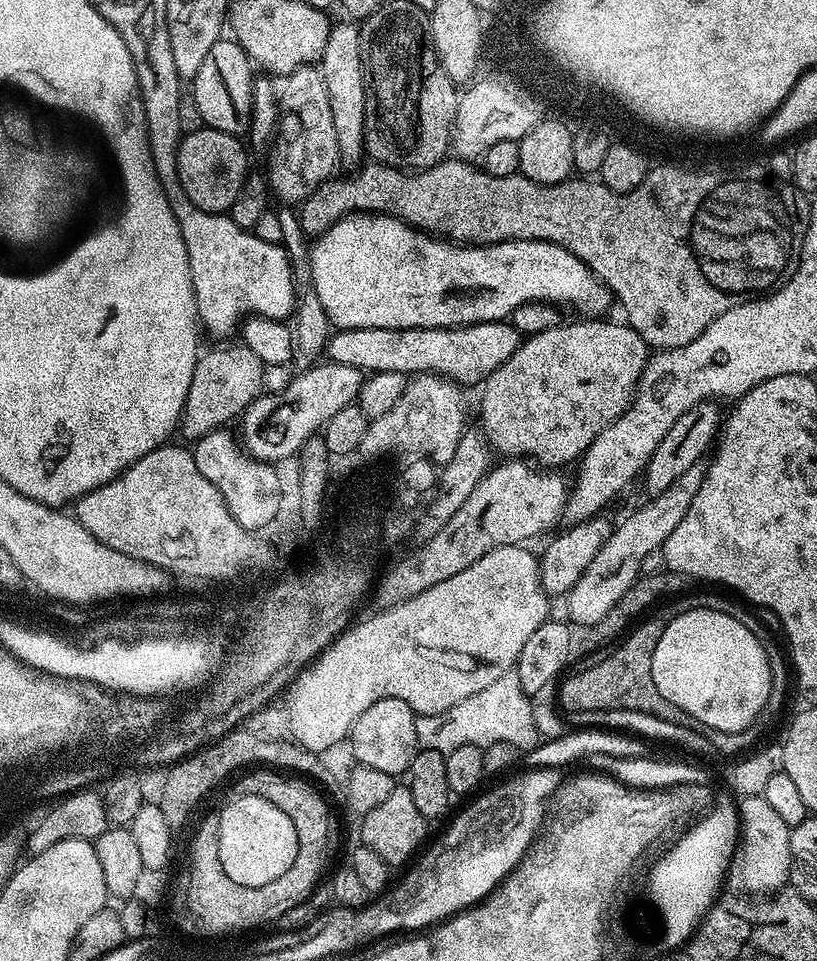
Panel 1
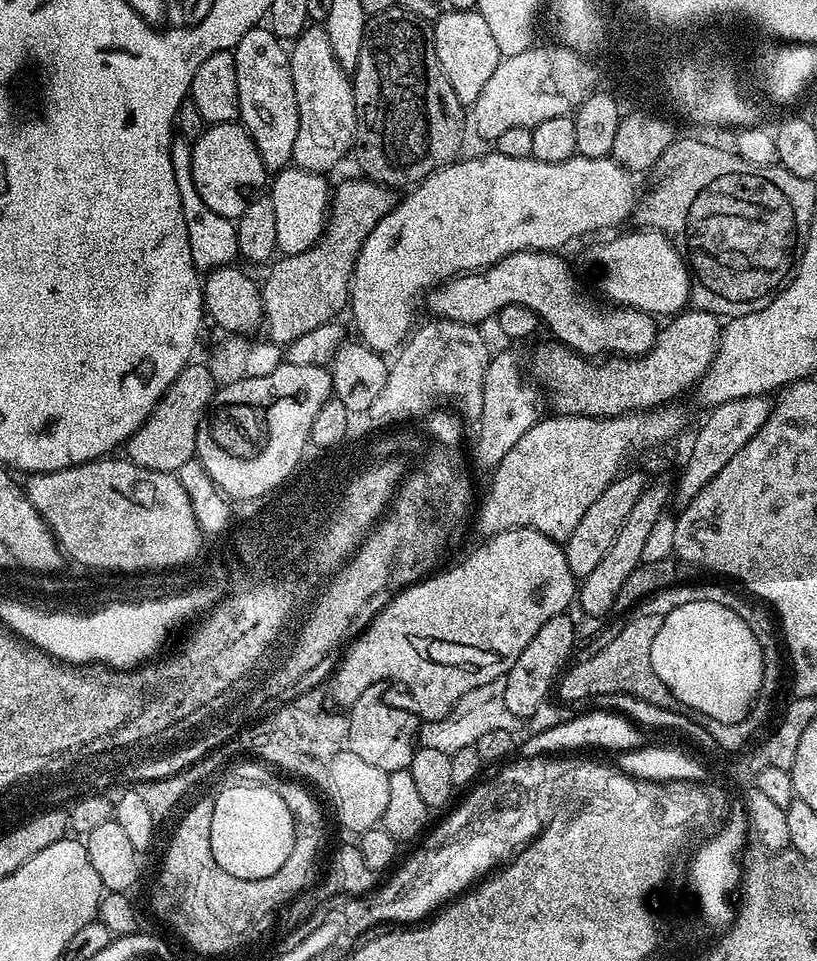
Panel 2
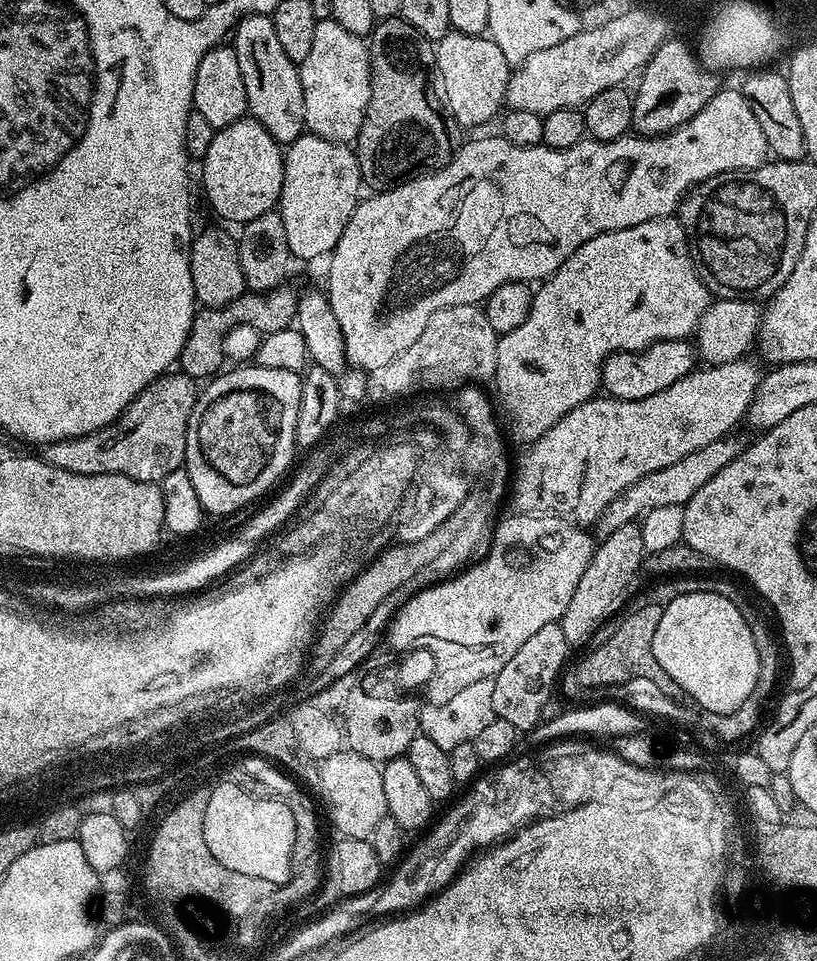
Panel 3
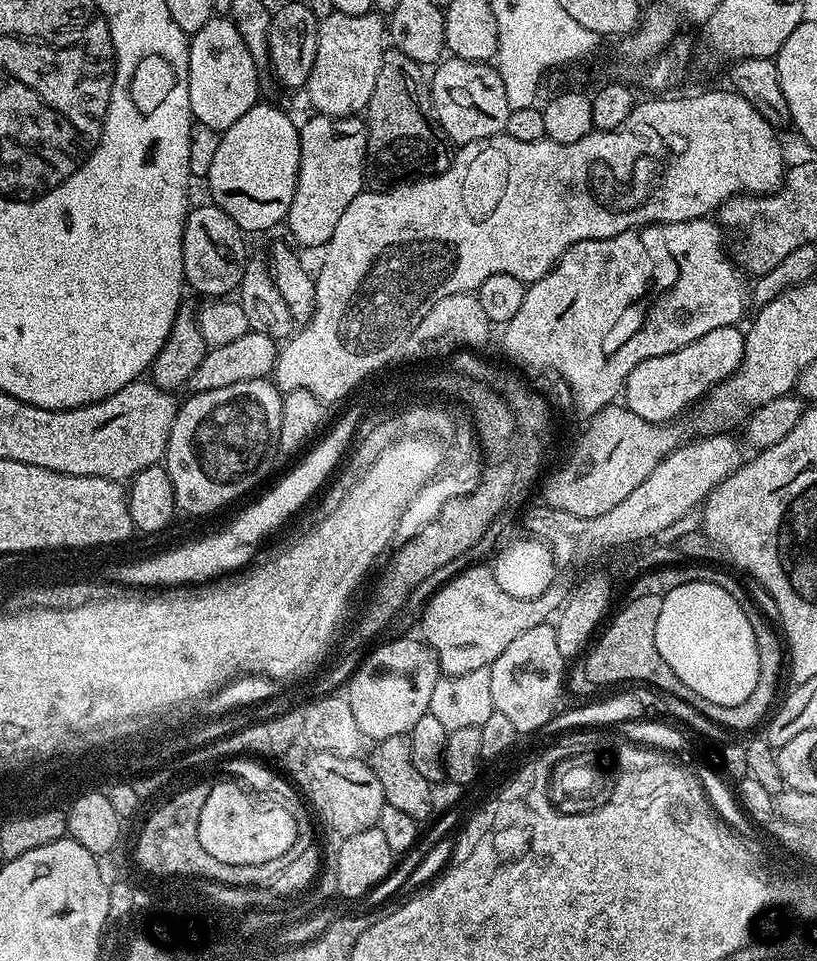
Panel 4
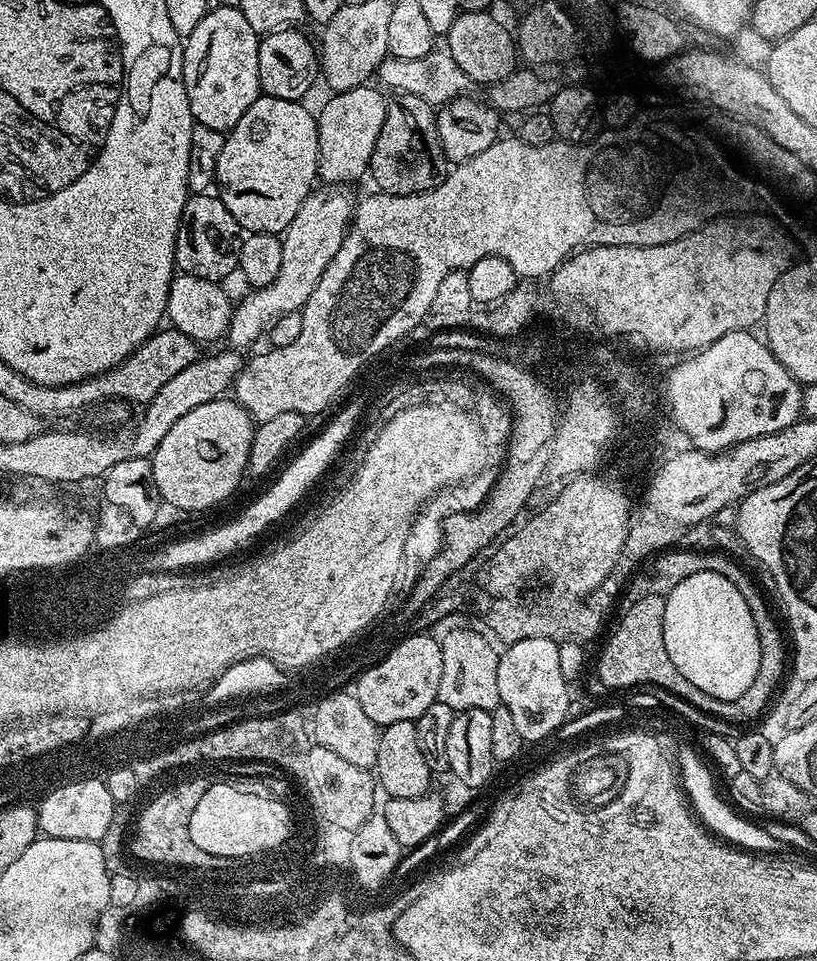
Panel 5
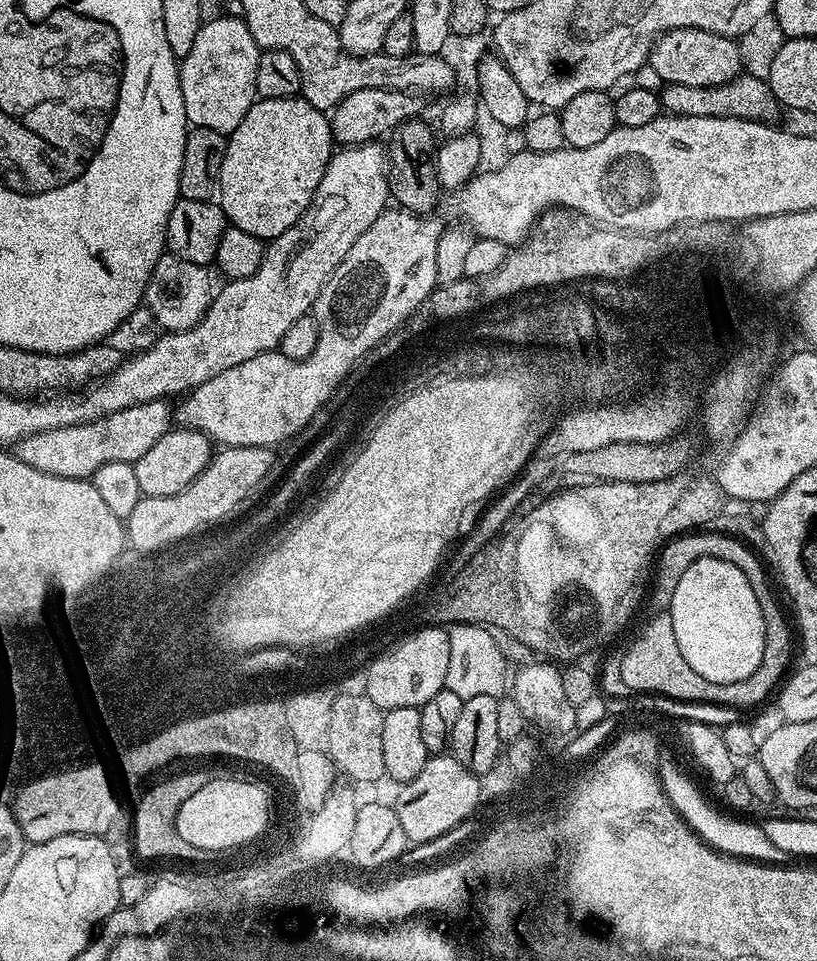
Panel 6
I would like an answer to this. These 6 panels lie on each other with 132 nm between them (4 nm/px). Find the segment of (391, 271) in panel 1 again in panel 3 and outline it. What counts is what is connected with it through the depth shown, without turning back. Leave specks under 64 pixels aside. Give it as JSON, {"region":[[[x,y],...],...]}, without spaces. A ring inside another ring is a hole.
{"region":[[[687,339],[663,340],[640,352],[618,352],[608,356],[600,372],[600,383],[603,391],[616,400],[650,398],[650,394],[658,394],[658,390],[666,390],[666,386],[674,386],[678,378],[687,376],[697,360],[693,345]]]}

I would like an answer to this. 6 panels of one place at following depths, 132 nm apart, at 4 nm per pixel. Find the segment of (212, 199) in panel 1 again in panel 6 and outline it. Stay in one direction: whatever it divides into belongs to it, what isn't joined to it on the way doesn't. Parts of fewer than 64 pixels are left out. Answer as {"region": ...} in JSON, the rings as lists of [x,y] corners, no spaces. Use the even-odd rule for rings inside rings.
{"region":[[[299,95],[257,99],[228,136],[226,158],[222,158],[218,203],[227,223],[265,242],[290,230],[310,206],[333,151],[329,117],[310,102]]]}

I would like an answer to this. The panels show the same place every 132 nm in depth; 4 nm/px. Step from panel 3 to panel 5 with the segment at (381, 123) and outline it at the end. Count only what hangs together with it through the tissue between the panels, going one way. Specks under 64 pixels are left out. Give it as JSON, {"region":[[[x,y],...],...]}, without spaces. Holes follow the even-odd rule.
{"region":[[[401,92],[388,100],[386,122],[382,122],[382,134],[374,142],[374,154],[370,158],[370,180],[386,194],[405,196],[418,194],[440,185],[446,175],[446,157],[440,144],[433,105],[414,98],[414,94]]]}

